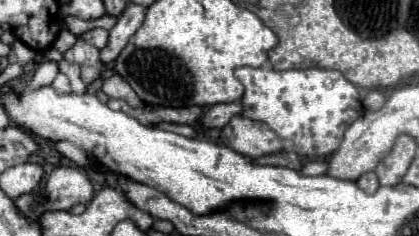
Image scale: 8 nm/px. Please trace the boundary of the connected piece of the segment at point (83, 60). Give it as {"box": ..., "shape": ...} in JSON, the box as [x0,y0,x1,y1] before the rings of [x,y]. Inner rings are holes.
{"box":[63,40,99,66],"shape":[[[77,40],[75,46],[63,54],[63,58],[69,62],[75,62],[79,66],[89,66],[89,64],[99,62],[99,50],[83,40]]]}

